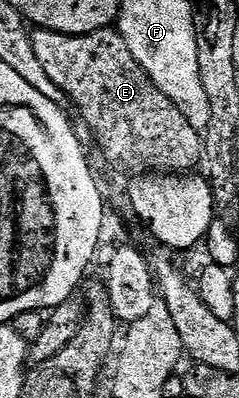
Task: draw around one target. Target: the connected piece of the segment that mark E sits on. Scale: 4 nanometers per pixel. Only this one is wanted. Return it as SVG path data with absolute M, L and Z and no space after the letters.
M115 27L103 28L85 36L71 36L70 34L55 32L49 28L36 28L31 33L31 37L32 45L34 46L34 58L38 58L38 63L42 66L42 70L46 70L46 76L50 78L50 82L54 82L56 86L64 91L64 95L69 101L73 100L80 107L80 112L84 115L85 122L92 127L92 132L96 135L94 144L100 148L105 156L109 169L117 168L120 172L128 172L127 174L188 174L199 165L202 155L201 133L196 132L194 126L190 126L190 122L186 122L182 110L178 110L178 106L174 106L170 102L170 98L166 98L166 94L162 94L162 90L158 90L152 85L151 78L142 71L138 66L138 62L134 62L126 42L120 37L120 33Z

